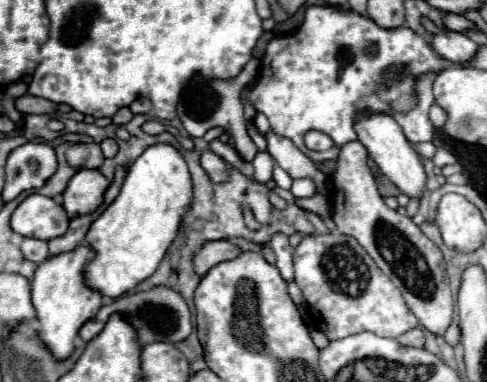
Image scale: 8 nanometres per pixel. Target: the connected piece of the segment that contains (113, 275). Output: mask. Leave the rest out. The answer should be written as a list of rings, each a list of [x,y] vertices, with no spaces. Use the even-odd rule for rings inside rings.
[[[154,144],[148,146],[142,156],[138,156],[126,174],[124,186],[118,194],[118,198],[100,214],[96,222],[92,222],[88,230],[88,238],[84,240],[88,246],[94,248],[96,258],[86,266],[84,280],[88,286],[98,290],[106,298],[120,298],[128,290],[132,290],[136,284],[152,276],[168,252],[170,244],[176,240],[180,224],[184,214],[192,206],[192,178],[188,172],[188,164],[184,156],[172,146],[172,144]]]

